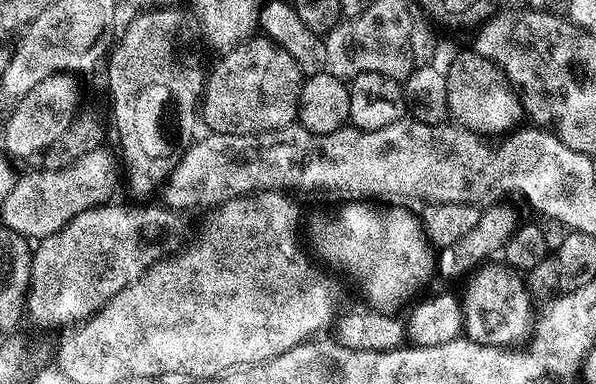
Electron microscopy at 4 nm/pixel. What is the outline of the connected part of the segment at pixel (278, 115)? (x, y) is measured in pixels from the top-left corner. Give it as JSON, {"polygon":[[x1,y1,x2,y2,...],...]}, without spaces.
{"polygon":[[253,35,234,46,229,53,219,58,220,62,207,74,202,94,202,121,213,133,226,135,246,135,265,133,271,129,281,129,297,120,296,112,300,106,300,86,302,74,298,63,286,55,278,43,263,35]]}

